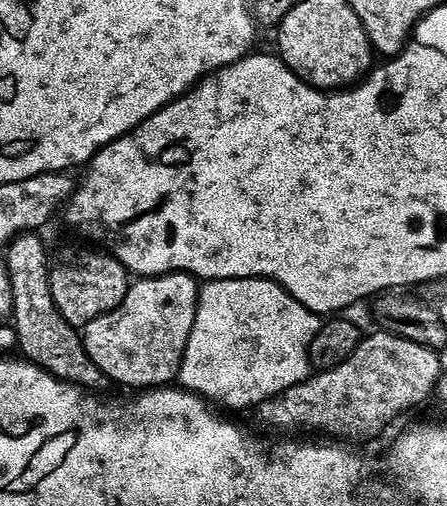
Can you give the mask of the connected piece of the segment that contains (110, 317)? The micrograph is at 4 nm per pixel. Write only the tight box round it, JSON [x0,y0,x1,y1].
[82,273,200,387]

